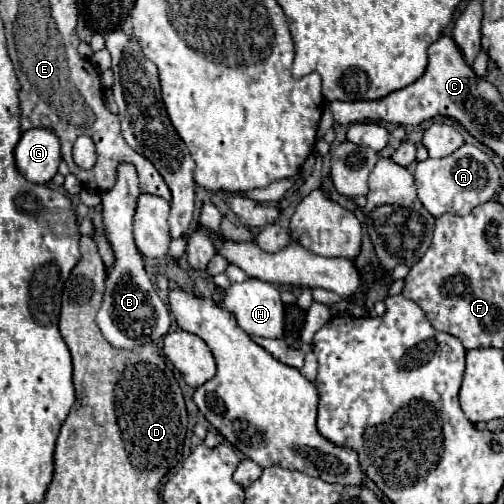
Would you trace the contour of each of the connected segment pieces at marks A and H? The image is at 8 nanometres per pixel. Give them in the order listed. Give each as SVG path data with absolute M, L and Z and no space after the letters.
M464 144L456 152L440 160L428 158L424 162L418 162L414 178L416 178L420 202L436 218L446 212L456 214L456 216L470 214L474 206L492 200L492 196L496 194L500 186L500 172L496 164L482 148L472 146L472 144Z
M248 278L240 284L232 284L226 290L224 296L224 308L232 312L238 320L238 326L248 332L250 336L262 336L262 338L282 338L284 332L284 302L280 300L280 292L274 284L258 280L258 278Z

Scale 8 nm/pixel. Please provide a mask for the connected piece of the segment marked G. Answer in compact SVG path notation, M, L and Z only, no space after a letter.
M32 128L22 132L20 142L14 150L18 172L34 184L46 184L58 172L62 160L60 140L52 130Z

